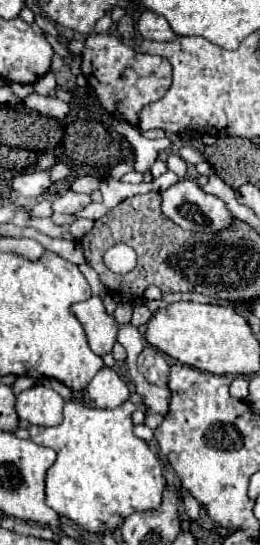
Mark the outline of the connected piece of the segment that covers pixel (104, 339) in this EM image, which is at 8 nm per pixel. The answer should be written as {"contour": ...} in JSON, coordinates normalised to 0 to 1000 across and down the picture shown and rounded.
{"contour":[[[346,545],[338,552],[292,556],[277,563],[277,571],[300,582],[300,589],[315,593],[323,607],[331,607],[346,640],[369,651],[423,648],[438,629],[446,629],[462,593],[408,574],[392,549],[385,545]]]}

